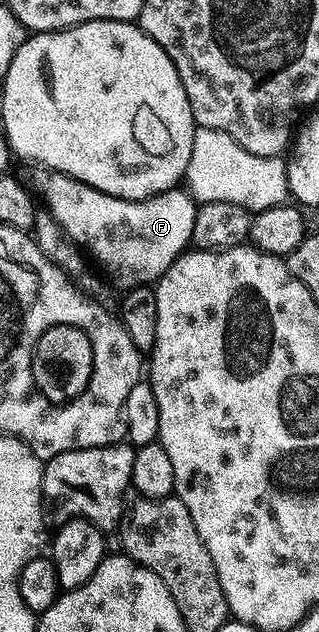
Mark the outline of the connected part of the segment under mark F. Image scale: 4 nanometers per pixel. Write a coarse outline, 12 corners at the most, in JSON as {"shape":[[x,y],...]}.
{"shape":[[42,167],[29,185],[119,291],[191,242],[186,188],[130,201]]}

